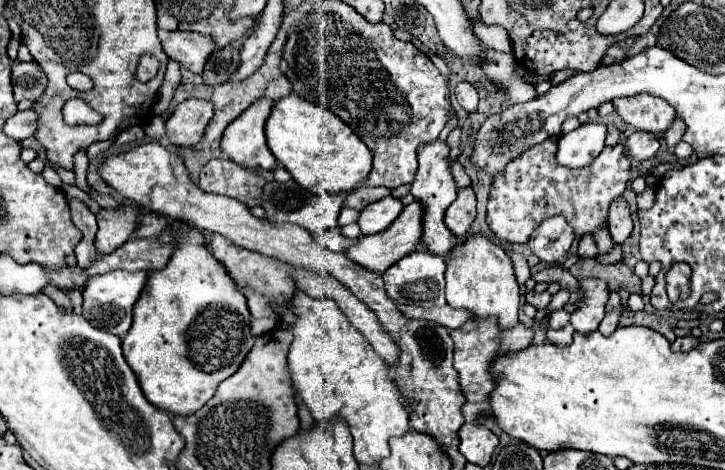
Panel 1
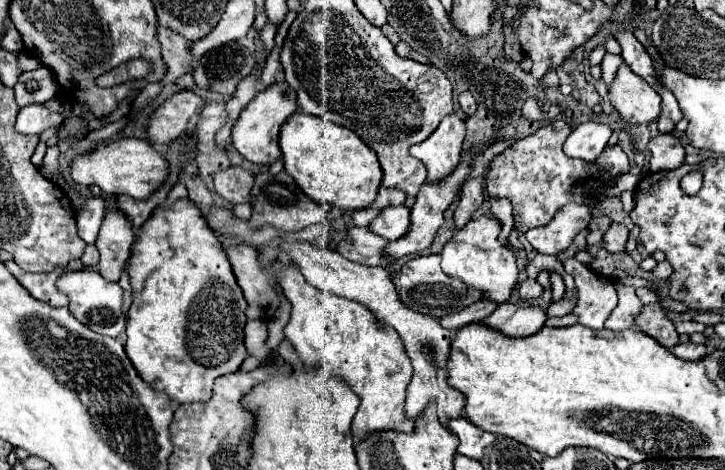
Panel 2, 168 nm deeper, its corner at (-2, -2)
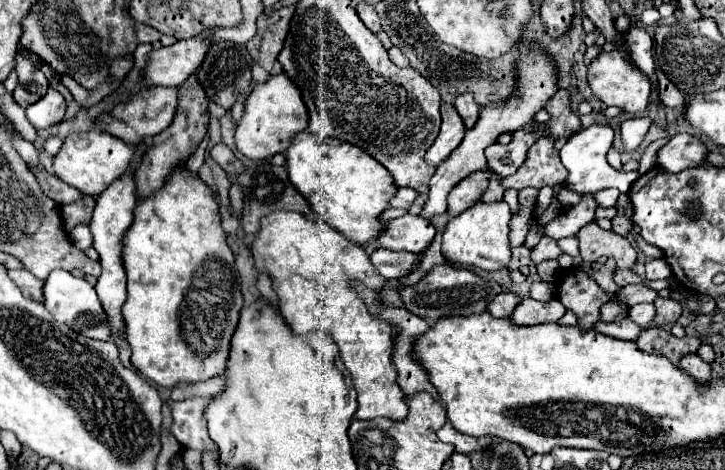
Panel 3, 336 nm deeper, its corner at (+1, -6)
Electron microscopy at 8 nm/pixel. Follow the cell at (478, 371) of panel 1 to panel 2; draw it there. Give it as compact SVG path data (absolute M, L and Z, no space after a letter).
M527 301L519 303L503 303L499 305L485 323L507 337L529 337L537 329L541 329L547 321L547 313L539 305L531 305Z

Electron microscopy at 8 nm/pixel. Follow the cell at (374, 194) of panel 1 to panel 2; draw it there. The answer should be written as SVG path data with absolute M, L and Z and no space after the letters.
M381 187L377 199L371 203L371 207L385 209L385 207L391 207L391 205L403 205L405 197L407 197L407 193L401 191L401 189L385 189L385 187Z

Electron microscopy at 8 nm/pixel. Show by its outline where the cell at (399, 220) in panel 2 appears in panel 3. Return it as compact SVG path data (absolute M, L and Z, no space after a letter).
M406 213L398 219L384 223L384 229L376 241L384 249L420 253L432 243L434 235L436 235L436 229L432 227L430 221L418 215Z

